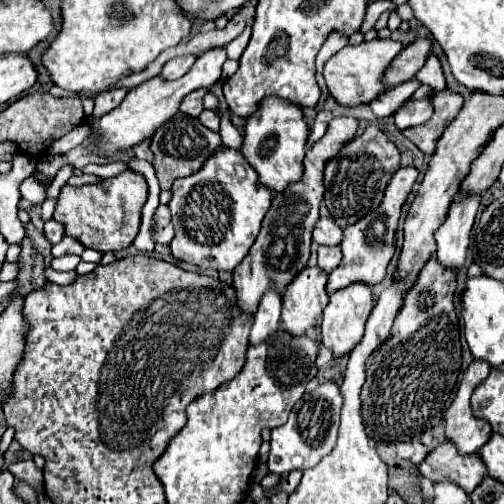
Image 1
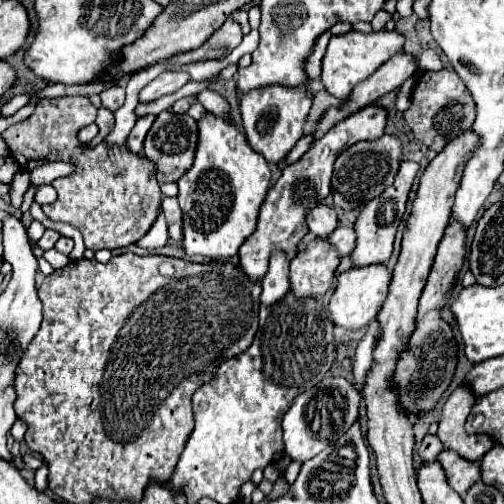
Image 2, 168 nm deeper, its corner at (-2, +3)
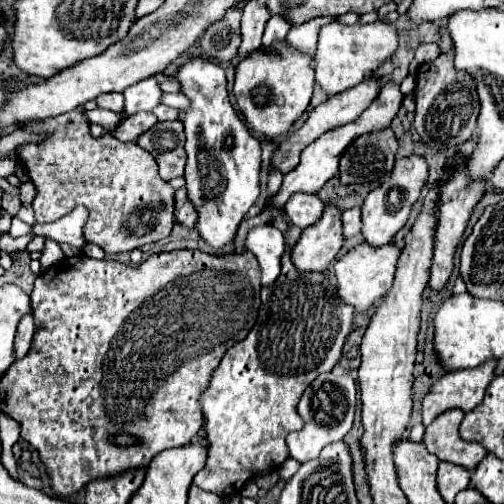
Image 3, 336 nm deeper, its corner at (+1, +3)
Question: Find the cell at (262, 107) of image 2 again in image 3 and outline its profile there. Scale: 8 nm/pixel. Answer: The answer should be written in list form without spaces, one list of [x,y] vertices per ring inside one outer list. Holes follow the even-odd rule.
[[[274,41],[270,49],[274,53],[254,51],[242,59],[236,65],[234,81],[234,97],[248,127],[266,139],[274,139],[290,129],[290,125],[306,111],[314,87],[310,55],[292,49],[286,41]]]

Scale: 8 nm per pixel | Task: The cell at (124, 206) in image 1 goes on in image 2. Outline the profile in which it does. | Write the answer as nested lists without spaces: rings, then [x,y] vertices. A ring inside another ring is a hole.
[[[45,97],[37,101],[31,117],[7,127],[1,137],[9,145],[15,161],[25,169],[33,167],[33,161],[57,161],[57,155],[60,160],[77,165],[73,175],[59,177],[51,183],[59,197],[41,209],[51,221],[69,223],[79,229],[87,249],[119,249],[137,243],[149,231],[161,205],[161,189],[153,163],[143,155],[131,153],[129,149],[109,149],[103,143],[87,149],[85,143],[77,141],[77,131],[93,123],[95,115],[97,109],[89,97]]]

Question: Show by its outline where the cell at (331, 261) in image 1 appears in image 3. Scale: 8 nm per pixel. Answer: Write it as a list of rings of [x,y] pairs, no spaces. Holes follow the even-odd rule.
[[[352,207],[352,209],[346,209],[342,213],[342,223],[344,223],[344,237],[354,237],[360,233],[360,227],[362,227],[362,213],[360,213],[360,207]]]

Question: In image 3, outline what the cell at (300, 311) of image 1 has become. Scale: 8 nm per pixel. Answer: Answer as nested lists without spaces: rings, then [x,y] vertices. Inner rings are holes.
[[[328,203],[318,223],[306,227],[292,249],[292,263],[300,271],[326,271],[342,247],[342,211]]]

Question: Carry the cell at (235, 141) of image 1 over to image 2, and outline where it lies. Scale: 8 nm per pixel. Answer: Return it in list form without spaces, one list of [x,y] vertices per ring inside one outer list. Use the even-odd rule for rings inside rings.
[[[205,89],[205,91],[201,91],[201,93],[197,95],[197,99],[199,99],[199,103],[201,103],[209,113],[213,113],[213,115],[217,115],[217,117],[221,117],[221,119],[229,119],[231,107],[229,107],[227,99],[225,99],[223,95],[219,95],[217,91]]]

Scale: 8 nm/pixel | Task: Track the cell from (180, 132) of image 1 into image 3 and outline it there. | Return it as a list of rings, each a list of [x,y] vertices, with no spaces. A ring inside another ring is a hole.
[[[180,121],[156,123],[156,127],[142,133],[136,143],[150,151],[160,167],[160,177],[170,181],[184,175],[186,151],[184,151],[184,127]]]

